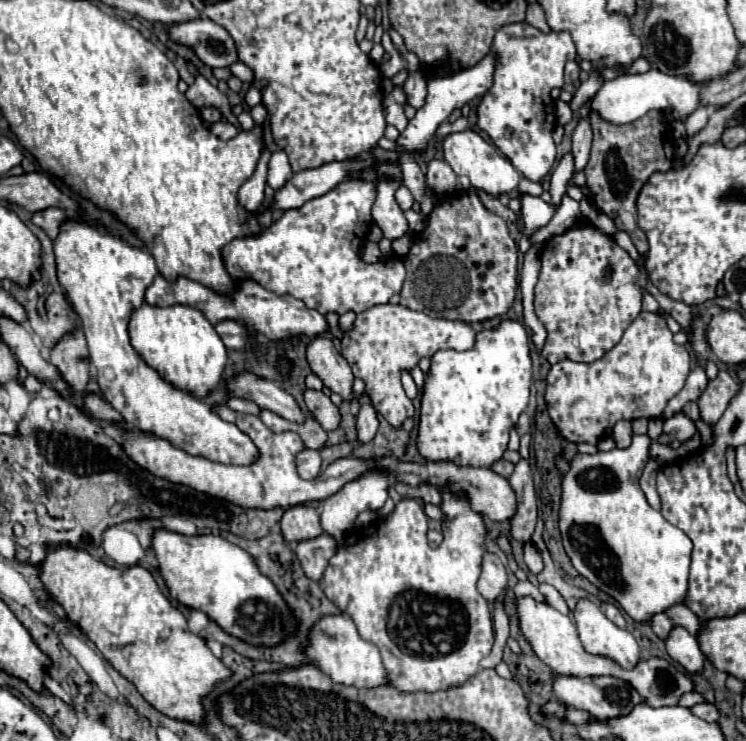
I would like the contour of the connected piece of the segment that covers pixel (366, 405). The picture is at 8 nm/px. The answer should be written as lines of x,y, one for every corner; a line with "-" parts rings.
362,394
358,398
358,402
360,402
360,412
358,412
358,422
356,422
358,440
370,442
378,430
378,414
376,414
376,410
370,404
370,398
366,394

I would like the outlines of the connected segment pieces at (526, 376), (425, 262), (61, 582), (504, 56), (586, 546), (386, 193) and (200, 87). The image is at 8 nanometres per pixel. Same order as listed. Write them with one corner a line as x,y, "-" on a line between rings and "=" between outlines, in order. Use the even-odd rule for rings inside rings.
504,320
496,330
482,330
476,336
476,346
468,352
440,350
432,356
430,372
426,374
426,390
422,394
418,450
426,460
452,460
458,466
490,468
502,458
508,446
508,430
518,422
530,396
532,360
530,338
522,324
=
458,192
452,198
442,198
434,206
404,264
406,280
400,292
400,304
410,310
424,312
432,318
448,318
474,324
502,316
510,310
518,288
518,246
510,236
506,222
500,216
488,212
482,202
468,192
=
60,544
46,550
40,568
40,582
46,592
64,608
70,622
74,622
102,652
102,656
152,704
158,712
200,724
204,710
200,698
214,688
216,682
230,676
230,670
210,652
206,642
188,630
188,622
180,610
176,610
168,598
158,590
152,574
142,566
114,568
96,560
86,550
74,548
70,544
=
518,22
502,26
494,34
492,52
496,54
494,84
480,98
476,126
490,136
494,146
524,174
524,178
540,182
556,160
556,144
552,140
556,106
550,92
564,84
564,64
576,58
574,42
568,32
544,34
526,22
=
636,434
632,444
624,450
614,448
594,456
578,454
570,462
570,470
562,480
562,504
558,512
558,528
572,566
598,590
612,596
636,622
650,622
654,614
666,612
686,600
692,552
692,540
680,528
670,524
660,512
656,512
646,502
646,496
638,486
640,470
644,470
650,460
650,446
652,440
646,434
=
394,164
380,166
380,174
388,178
378,182
378,200
374,202
372,218
374,218
374,224
382,228
384,238
396,240
408,232
408,222
404,218
404,212
400,210
394,198
396,188
402,184
402,174
400,174
400,168
=
188,62
188,70
192,72
192,76
194,76
196,80
194,80
194,84
188,88
186,98
188,98
198,110
210,108
210,106
212,106
212,108
218,108
226,120
230,120
230,122
236,124
234,114
232,114
230,104
228,104
228,98
226,98
218,88
214,88
214,86
198,72
198,68
196,68
192,62

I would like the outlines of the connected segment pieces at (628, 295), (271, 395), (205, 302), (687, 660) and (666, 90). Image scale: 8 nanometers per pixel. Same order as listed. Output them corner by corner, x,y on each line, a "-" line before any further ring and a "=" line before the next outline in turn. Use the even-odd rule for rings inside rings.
588,222
574,224
566,232
552,236
540,248
540,278
536,284
536,316
544,324
548,332
548,340
542,348
542,356
556,364
558,360
574,360
574,362
594,362
602,358
608,350
612,350
624,330
632,324
632,320
642,310
642,286
640,286
640,266
636,260
620,248
612,236
594,228
=
244,372
230,378
228,390
232,396
254,400
260,408
268,408
286,420
292,420
292,422
306,420
306,414
300,410
296,400
286,390
282,390
276,382
=
158,274
154,278
154,284
146,288
144,300
150,300
150,304
194,304
194,308
202,308
202,312
206,312
206,320
210,320
212,324
222,322
222,320
238,320
238,322
252,326
260,334
268,336
270,340
282,340
282,338
296,336
296,334
306,334
314,338
314,336
322,336
324,332
328,332
328,320
324,314
320,314
318,310
306,308
302,300
296,300
292,296
286,296
286,294
278,296
262,288
254,280
244,280
234,294
220,296
214,290
194,280
178,278
176,282
168,282
164,276
=
674,628
666,640
666,652
672,660
682,664
688,674
696,674
704,666
704,654
698,640
690,636
684,628
=
652,68
644,74
620,74
614,80
608,80
594,96
592,110
600,112
600,116
612,124
628,124
642,118
648,110
674,110
676,120
686,120
698,106
698,92
702,84
694,84
688,78
668,76
660,70

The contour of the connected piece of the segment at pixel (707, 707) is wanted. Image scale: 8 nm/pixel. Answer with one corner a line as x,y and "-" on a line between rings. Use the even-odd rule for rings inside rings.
710,702
696,704
696,706
692,708
692,712
694,712
698,718
706,720
706,722
716,722
716,720
720,718
720,712
718,712
718,708
716,708
714,704
710,704

